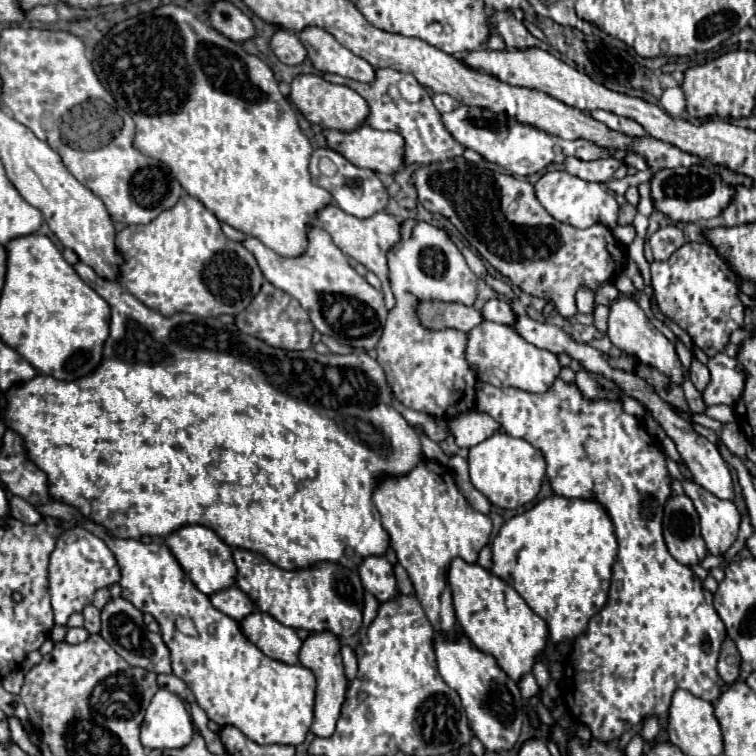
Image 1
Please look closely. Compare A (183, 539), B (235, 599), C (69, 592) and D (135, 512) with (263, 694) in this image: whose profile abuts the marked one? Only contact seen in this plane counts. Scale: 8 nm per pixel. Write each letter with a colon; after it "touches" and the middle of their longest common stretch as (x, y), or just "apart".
A: touches (184, 571)
B: touches (222, 611)
C: touches (105, 543)
D: touches (95, 521)

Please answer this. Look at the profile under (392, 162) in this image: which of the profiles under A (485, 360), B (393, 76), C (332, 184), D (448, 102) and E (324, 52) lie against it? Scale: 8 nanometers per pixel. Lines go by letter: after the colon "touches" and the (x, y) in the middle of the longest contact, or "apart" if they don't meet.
A: apart
B: touches (395, 133)
C: touches (352, 163)
D: apart
E: apart

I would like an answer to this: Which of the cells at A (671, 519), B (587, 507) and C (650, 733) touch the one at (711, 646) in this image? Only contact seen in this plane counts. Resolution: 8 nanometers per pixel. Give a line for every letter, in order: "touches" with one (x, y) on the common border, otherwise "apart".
A: touches (664, 539)
B: touches (614, 559)
C: touches (655, 717)

